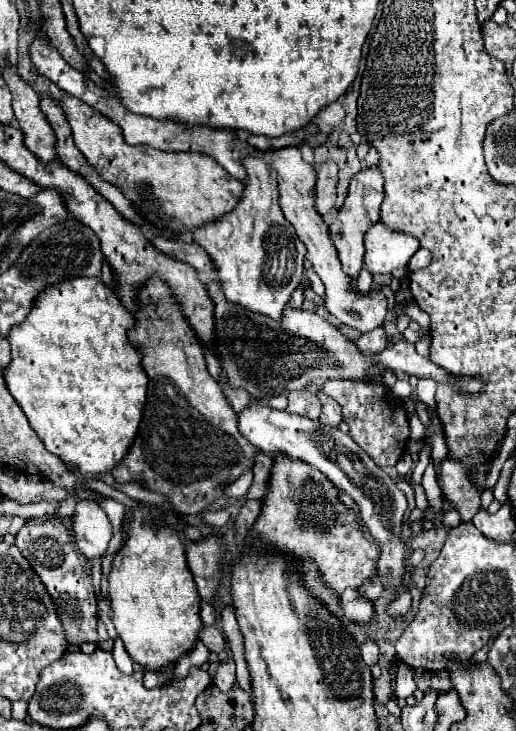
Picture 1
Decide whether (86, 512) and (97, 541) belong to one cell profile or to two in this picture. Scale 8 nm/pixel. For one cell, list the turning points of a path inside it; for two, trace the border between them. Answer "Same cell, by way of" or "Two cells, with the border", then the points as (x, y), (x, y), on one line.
Same cell, by way of (89, 527)

